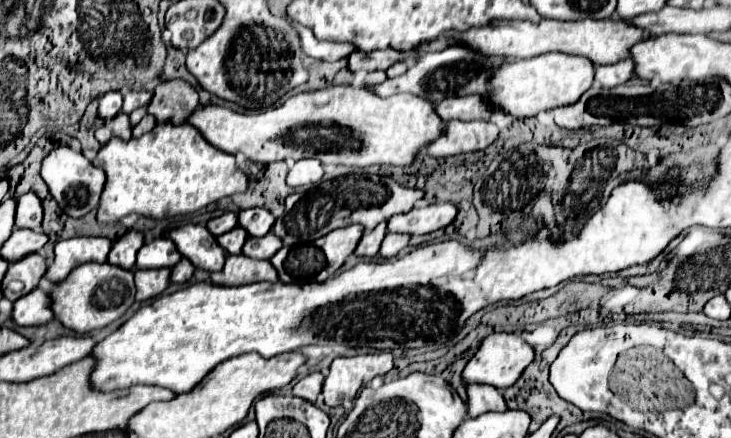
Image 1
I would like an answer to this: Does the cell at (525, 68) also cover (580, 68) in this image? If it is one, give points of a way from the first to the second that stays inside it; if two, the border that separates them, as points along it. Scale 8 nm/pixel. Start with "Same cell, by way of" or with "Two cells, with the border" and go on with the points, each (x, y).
Same cell, by way of (553, 77)

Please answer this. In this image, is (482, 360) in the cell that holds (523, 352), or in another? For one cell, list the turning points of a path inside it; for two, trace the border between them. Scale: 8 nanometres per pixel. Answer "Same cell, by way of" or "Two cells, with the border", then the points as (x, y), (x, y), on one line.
Same cell, by way of (503, 362)

